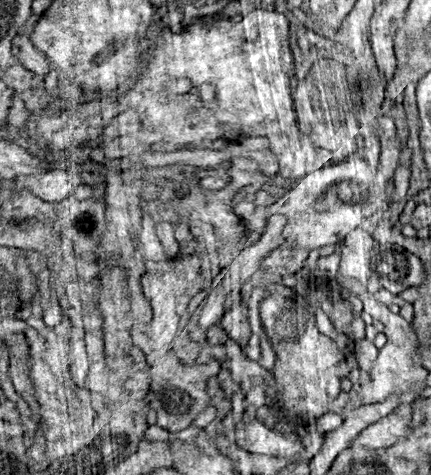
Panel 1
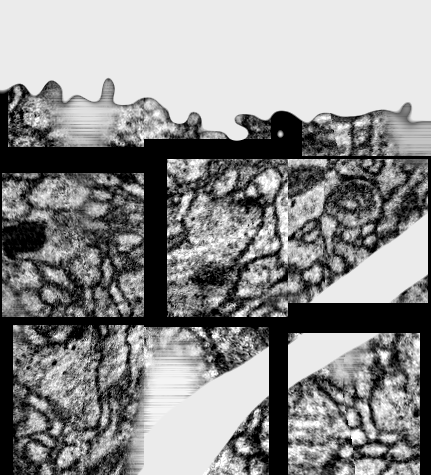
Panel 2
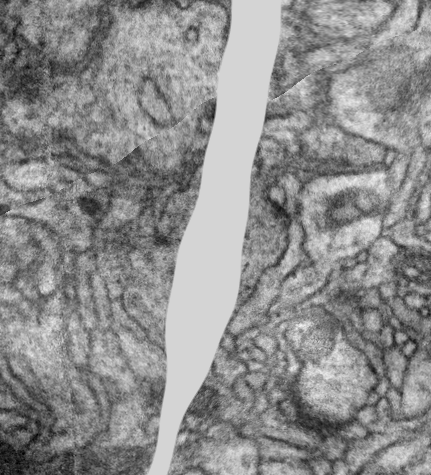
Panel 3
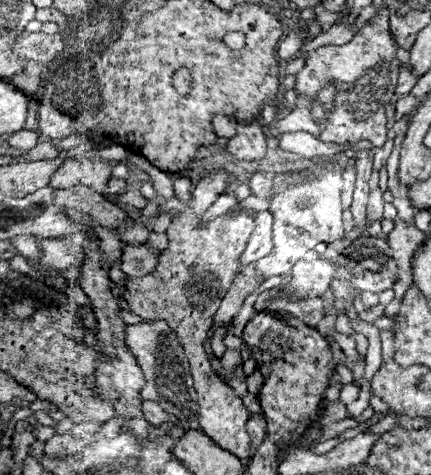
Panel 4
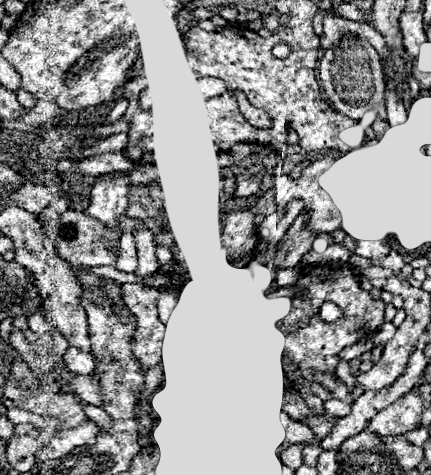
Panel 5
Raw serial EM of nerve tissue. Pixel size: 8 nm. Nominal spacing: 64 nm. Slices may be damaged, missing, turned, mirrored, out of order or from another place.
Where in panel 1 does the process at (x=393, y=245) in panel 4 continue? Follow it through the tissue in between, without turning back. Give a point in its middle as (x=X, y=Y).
(x=424, y=216)

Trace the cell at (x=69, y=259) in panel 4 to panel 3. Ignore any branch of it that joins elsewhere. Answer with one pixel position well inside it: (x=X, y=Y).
(x=82, y=239)

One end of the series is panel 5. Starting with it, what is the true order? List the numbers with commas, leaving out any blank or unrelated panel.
5, 1, 3, 2, 4

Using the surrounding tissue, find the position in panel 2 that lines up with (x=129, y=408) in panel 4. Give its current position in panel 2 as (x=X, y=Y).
(x=113, y=411)

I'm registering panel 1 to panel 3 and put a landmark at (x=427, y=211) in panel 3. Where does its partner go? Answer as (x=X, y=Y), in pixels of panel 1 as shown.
(x=402, y=200)

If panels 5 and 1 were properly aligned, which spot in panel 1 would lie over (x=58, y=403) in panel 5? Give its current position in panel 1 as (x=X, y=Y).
(x=75, y=400)

